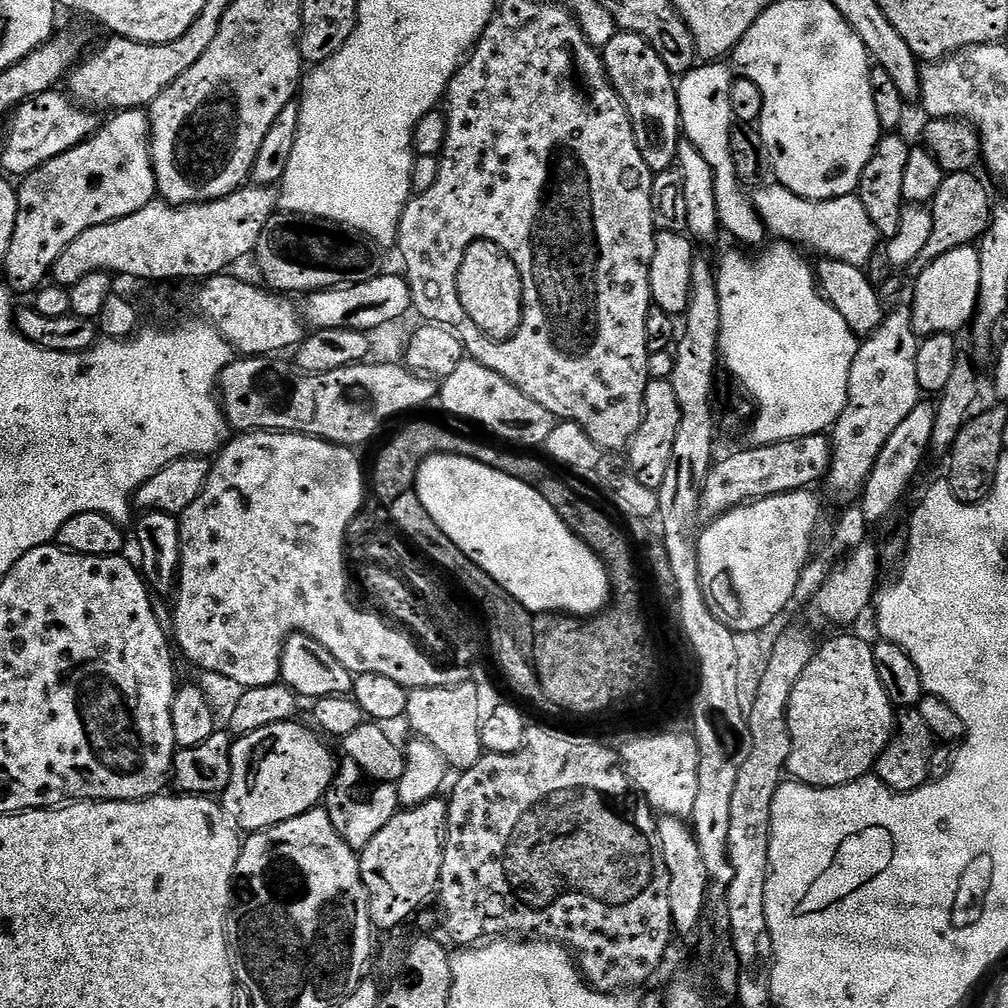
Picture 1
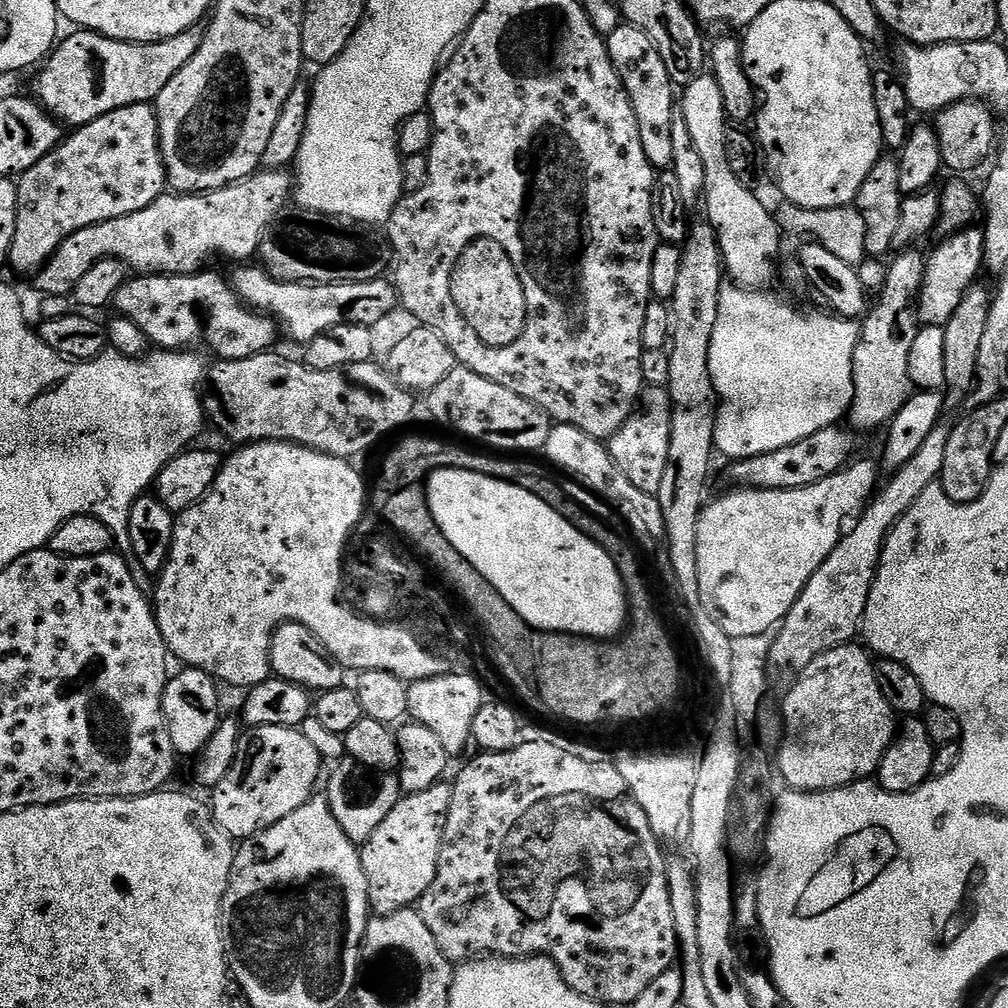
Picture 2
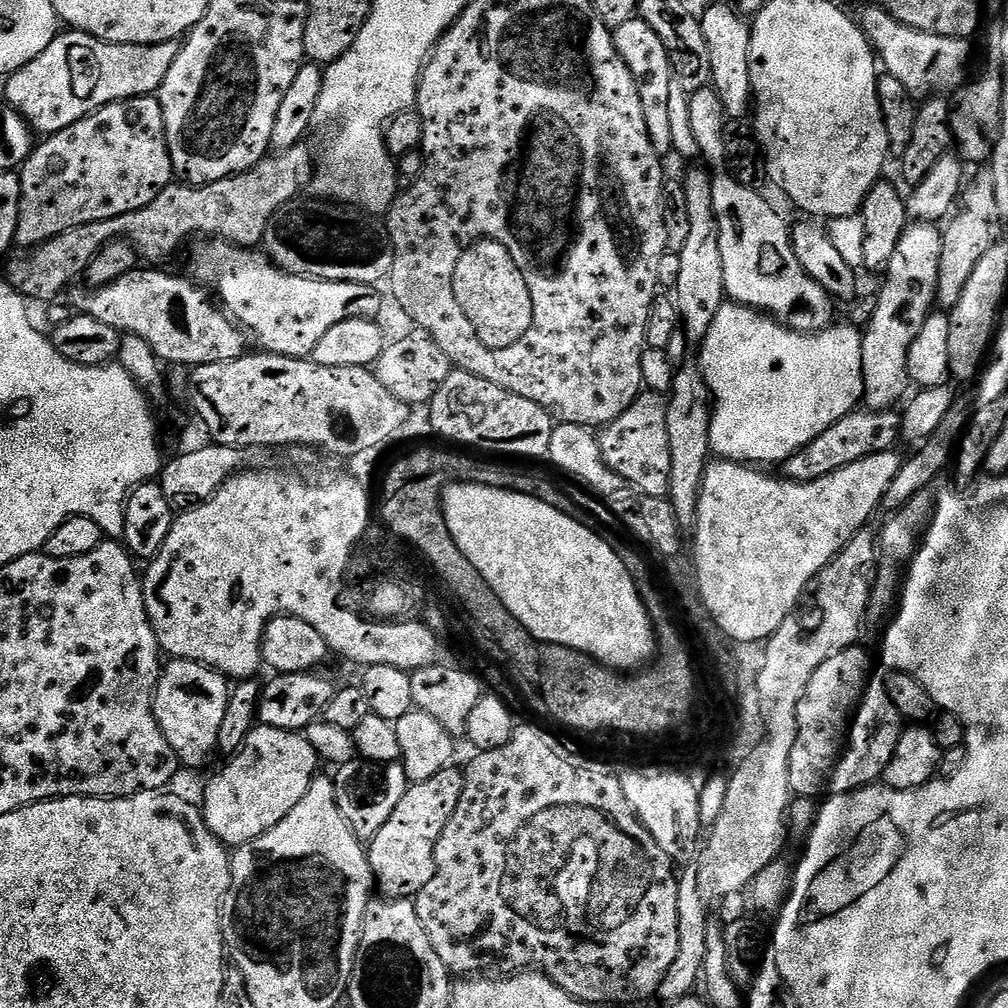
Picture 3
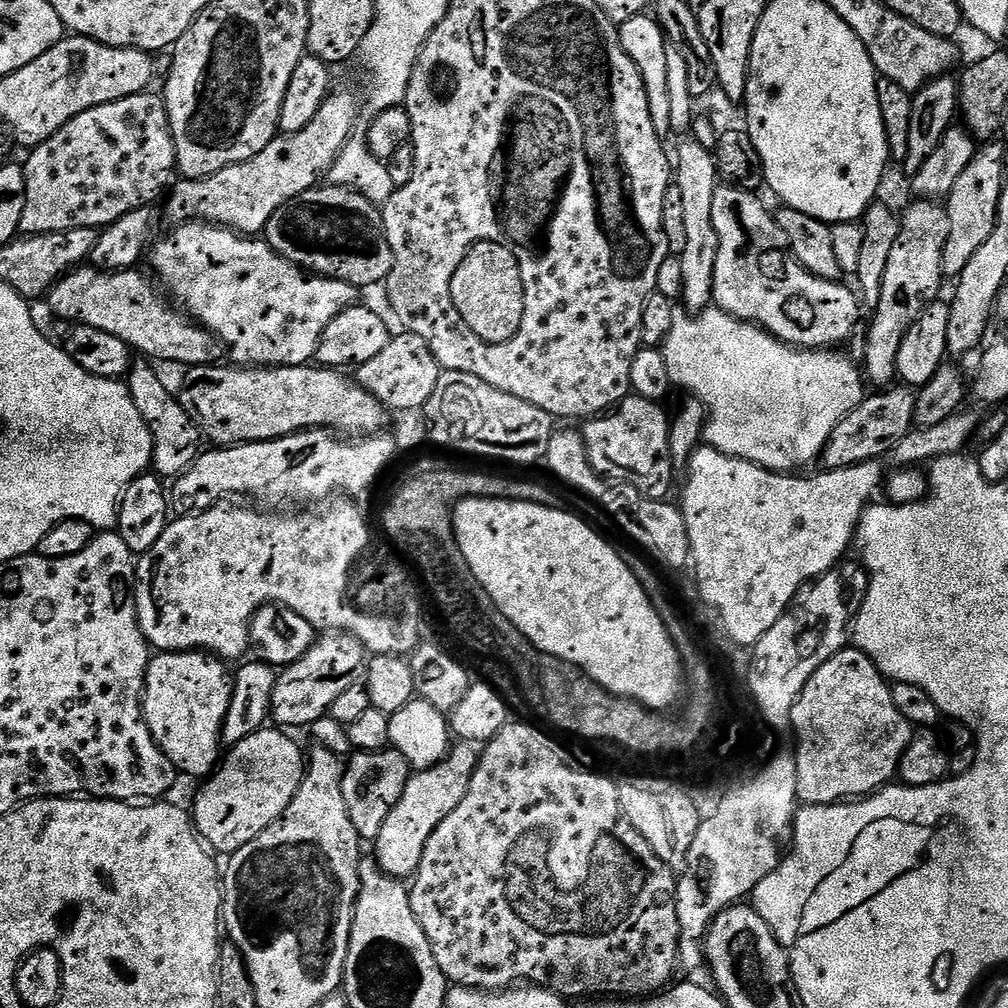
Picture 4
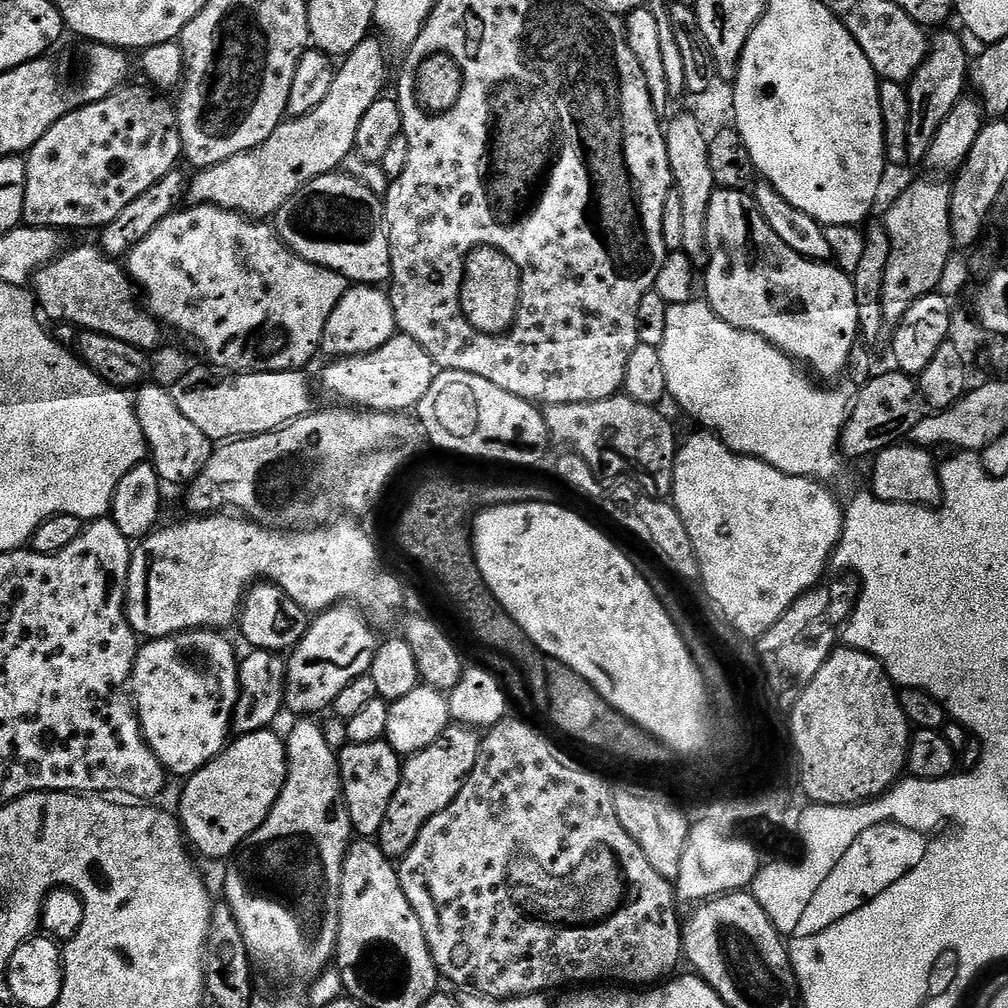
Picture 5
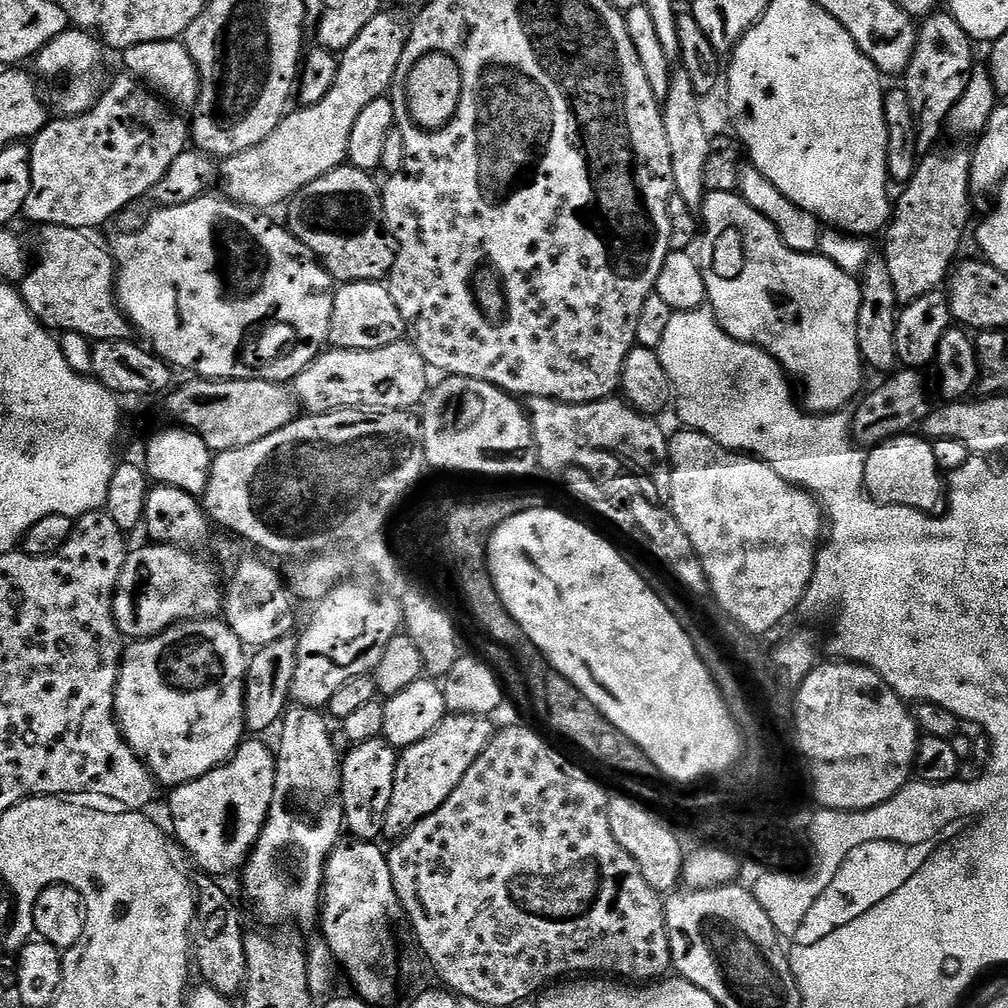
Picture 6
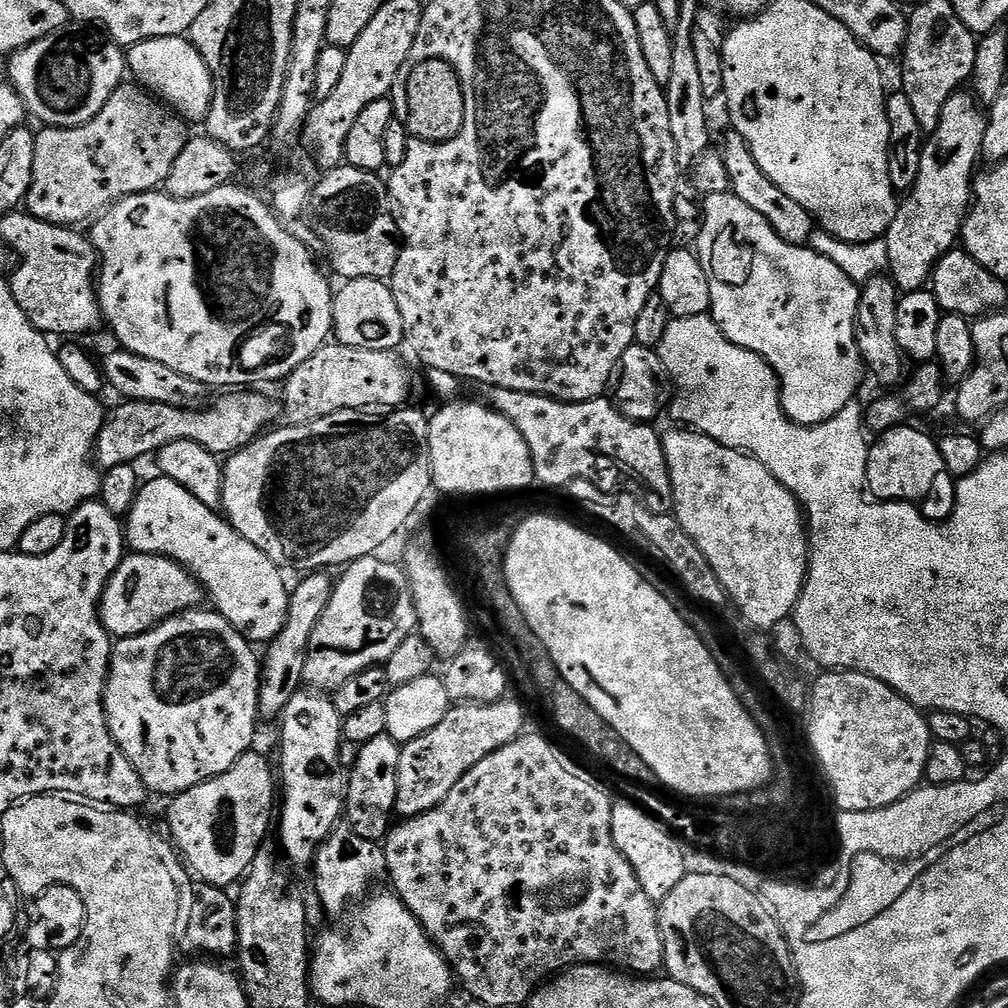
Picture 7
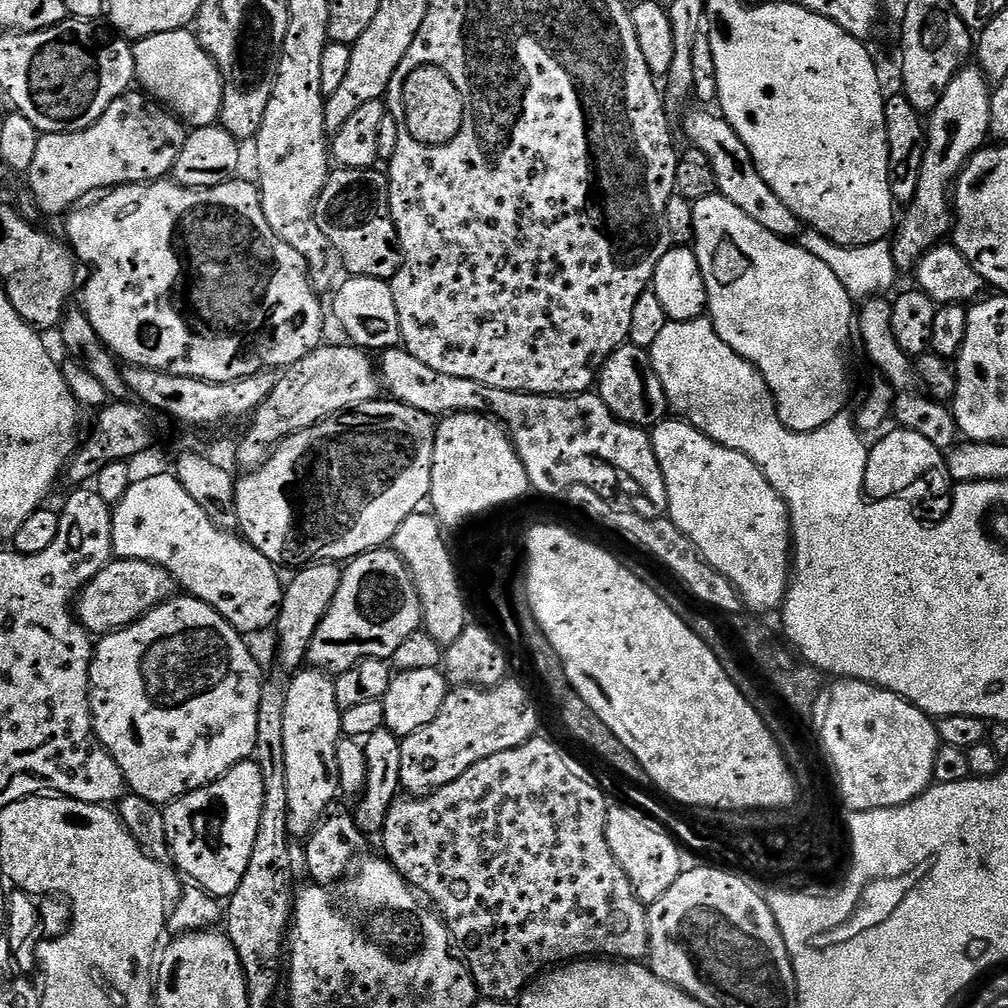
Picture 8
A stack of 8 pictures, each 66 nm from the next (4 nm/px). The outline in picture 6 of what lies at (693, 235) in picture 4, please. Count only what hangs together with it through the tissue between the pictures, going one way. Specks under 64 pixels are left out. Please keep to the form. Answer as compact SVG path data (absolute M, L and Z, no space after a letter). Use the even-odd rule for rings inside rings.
M683 66L677 67L670 78L670 90L662 102L664 125L666 126L666 138L670 145L670 166L674 174L672 187L675 195L685 200L686 206L693 210L703 205L706 189L706 154L710 154L710 142L703 123L701 123L701 111L699 109L699 96L694 90L694 82L690 74Z

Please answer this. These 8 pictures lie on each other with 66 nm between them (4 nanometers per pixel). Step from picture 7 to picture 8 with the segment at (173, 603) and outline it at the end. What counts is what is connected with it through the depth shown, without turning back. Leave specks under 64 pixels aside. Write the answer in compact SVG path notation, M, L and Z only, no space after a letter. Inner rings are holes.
M116 558L111 564L107 564L89 584L84 585L79 593L74 612L80 625L89 634L117 632L118 629L126 628L134 621L142 619L151 608L169 599L173 592L174 581L165 568L141 560Z

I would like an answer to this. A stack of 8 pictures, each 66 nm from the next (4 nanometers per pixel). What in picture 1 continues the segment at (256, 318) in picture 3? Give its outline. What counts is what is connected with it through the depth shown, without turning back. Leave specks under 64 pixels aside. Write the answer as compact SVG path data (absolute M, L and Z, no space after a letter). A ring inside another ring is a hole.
M381 274L365 284L347 284L345 288L327 288L324 292L307 293L305 304L302 304L302 315L313 329L349 328L359 332L369 333L383 323L403 321L413 311L411 287L403 275L387 276Z

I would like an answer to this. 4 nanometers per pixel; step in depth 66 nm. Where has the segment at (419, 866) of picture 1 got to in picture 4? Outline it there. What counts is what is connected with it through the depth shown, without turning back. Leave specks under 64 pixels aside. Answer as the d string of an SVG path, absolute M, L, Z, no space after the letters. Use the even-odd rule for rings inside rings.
M460 742L448 752L444 759L432 768L413 771L402 790L402 798L386 814L386 822L382 822L382 830L374 842L374 859L388 876L395 876L404 882L416 875L422 862L422 850L426 850L426 842L434 830L438 830L438 822L450 814L466 798L466 790L470 790L470 778L476 769L478 752L473 745Z

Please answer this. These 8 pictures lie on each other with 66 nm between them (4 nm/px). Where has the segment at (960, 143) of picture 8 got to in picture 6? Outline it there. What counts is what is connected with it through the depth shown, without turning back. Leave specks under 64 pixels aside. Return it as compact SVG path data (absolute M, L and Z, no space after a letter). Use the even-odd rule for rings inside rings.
M967 147L943 148L927 153L917 163L915 174L903 185L901 192L904 193L901 194L900 201L898 199L895 201L894 211L882 236L884 239L882 255L886 266L890 266L890 282L901 305L937 291L947 281L954 261L961 255L960 243L963 242L964 231L968 228L968 196L970 197L968 171L972 153Z

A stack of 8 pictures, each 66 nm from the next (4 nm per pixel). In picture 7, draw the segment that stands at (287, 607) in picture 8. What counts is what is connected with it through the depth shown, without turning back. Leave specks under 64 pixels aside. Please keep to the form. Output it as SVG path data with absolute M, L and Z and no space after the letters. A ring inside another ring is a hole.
M308 574L303 577L300 585L291 589L288 598L288 617L282 626L282 630L267 645L262 656L260 669L260 703L259 715L283 717L290 698L294 698L296 692L301 691L304 684L304 663L306 662L306 650L310 642L310 634L314 634L314 626L318 618L326 610L326 606L332 597L334 587L333 577L328 574Z

